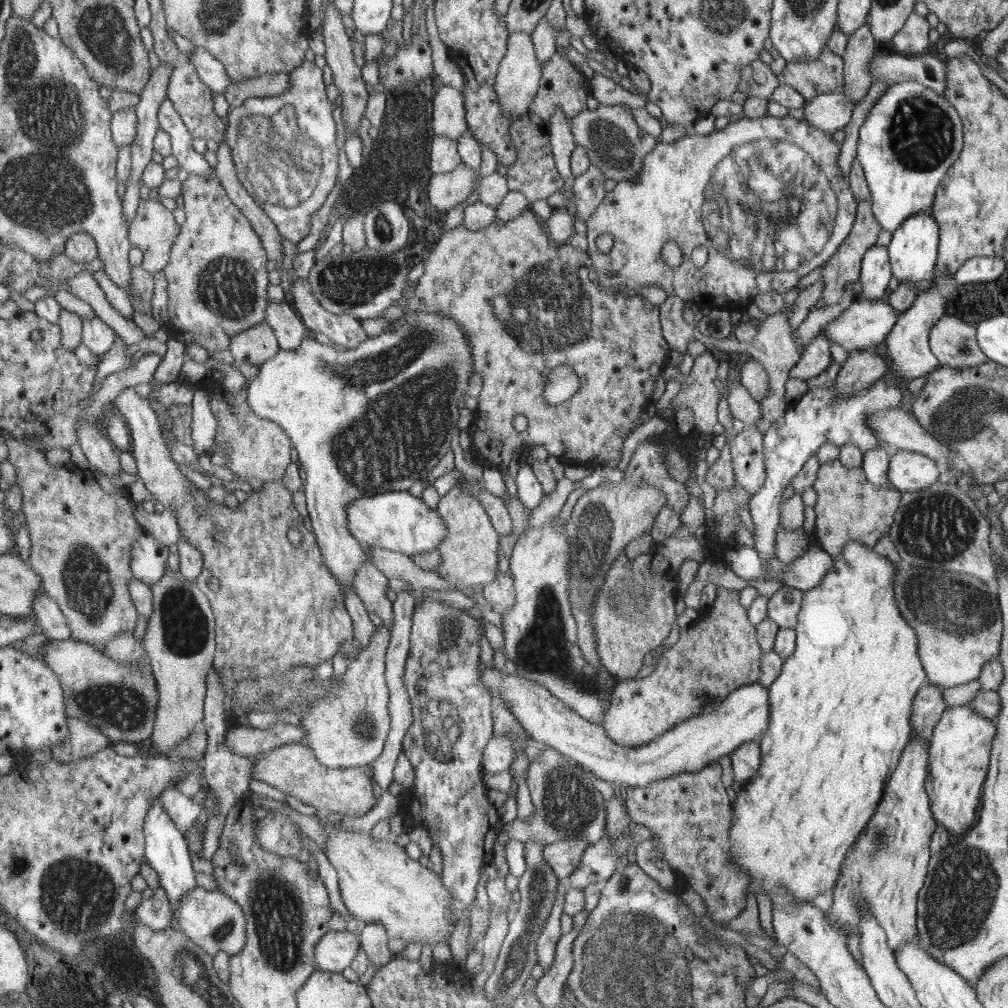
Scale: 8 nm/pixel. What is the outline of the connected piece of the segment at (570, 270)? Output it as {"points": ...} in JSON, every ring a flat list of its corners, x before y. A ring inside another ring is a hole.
{"points":[[525,210,524,212,520,213,520,216,517,216,516,218,508,221,503,221,498,218,494,220,494,222,490,223,490,226,487,226,486,228,482,228,477,231,472,231,471,229,467,229,463,224,460,224,456,228,453,228,453,226,449,226,449,230,444,232,440,236,439,241,436,243,436,245,433,246,430,254,428,254,428,258,426,258,425,262,425,271,424,275,420,278,420,280,417,282,417,288,416,288,416,294,418,294,418,298,420,298,420,311,424,311,426,313,442,313,442,315,448,315,448,317,456,318,456,321,460,324,460,329,464,330,464,333,466,333,468,337,468,343,470,343,470,346,472,346,473,350,473,356,475,356,475,372,480,374,482,377,482,390,480,392,480,395,477,396,478,399,478,407,475,410,475,422,473,425,469,428,469,434,473,437,473,444,472,448,473,451,476,452,478,460,482,462,483,466,488,466,490,468,496,468,500,472,508,464,510,464,510,460,512,460,512,452,516,452,516,450,522,450,522,448,528,448,528,446,534,446,536,442,546,442,548,440,548,444,546,445,548,454,588,454,590,458,594,456,594,460,596,460,596,454,602,454,602,462,605,462,605,465,616,467,617,464,621,460,622,456,622,444,627,438,627,435,630,434,630,430,632,429,632,432,640,426,640,414,642,414,642,404,646,404,646,400,650,398,650,394,654,392,654,388,656,388,656,380,660,378,660,375,663,373,662,368,664,368,664,360,668,357,668,352,670,352,670,347,668,344,666,344,666,340,662,338,662,332,660,332,660,322,659,322,659,308,658,306,652,306,648,300,642,299,639,294,633,294,632,296,627,295,619,295,618,293,610,293,608,290,604,290,603,286,600,286,598,281,592,281,590,278,588,278,588,270,590,270,591,266,594,266,593,261,589,257,589,254,587,251,583,251,577,248,574,248,572,245,568,244,568,242,564,243,556,243,555,241,552,241,550,239,550,236,548,232,546,231,546,228,544,226,544,223,541,222,538,217,530,210],[559,365,568,365,574,372,576,373,576,376,580,379,580,384,578,387,578,390,566,401,563,403,560,403,559,405,548,405,545,401,545,398,543,397,543,390,545,387,545,383,547,382,547,375,553,371,553,368,558,367],[516,415,524,415,528,419,528,429,525,432,518,433,514,429,514,426,512,423,514,422,514,417]]}

